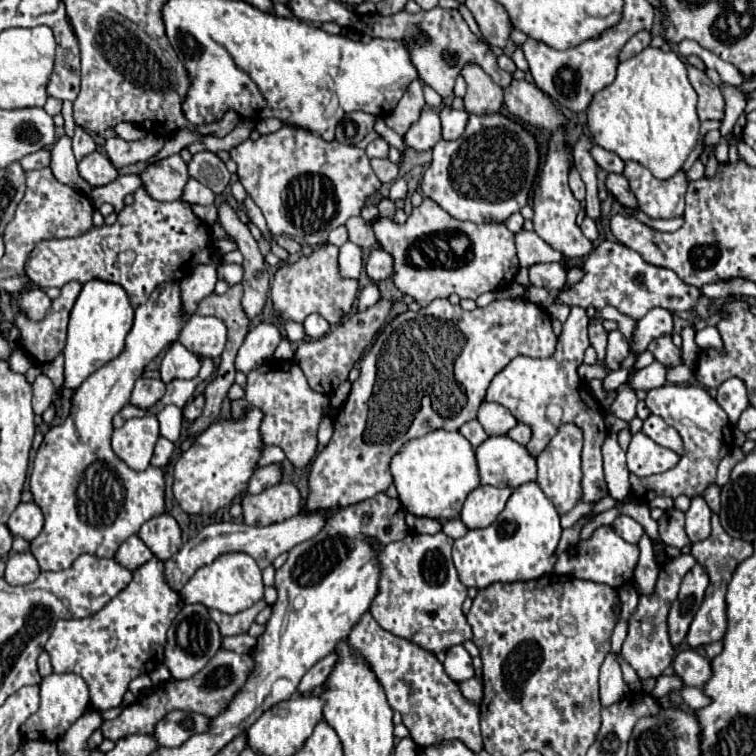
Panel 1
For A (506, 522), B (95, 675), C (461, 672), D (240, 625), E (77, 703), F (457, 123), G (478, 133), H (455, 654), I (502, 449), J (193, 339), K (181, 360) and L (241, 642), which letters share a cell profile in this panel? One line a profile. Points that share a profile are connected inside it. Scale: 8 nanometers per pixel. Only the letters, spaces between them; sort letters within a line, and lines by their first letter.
A
B
C H
D
E
F
G
I
J
K
L

